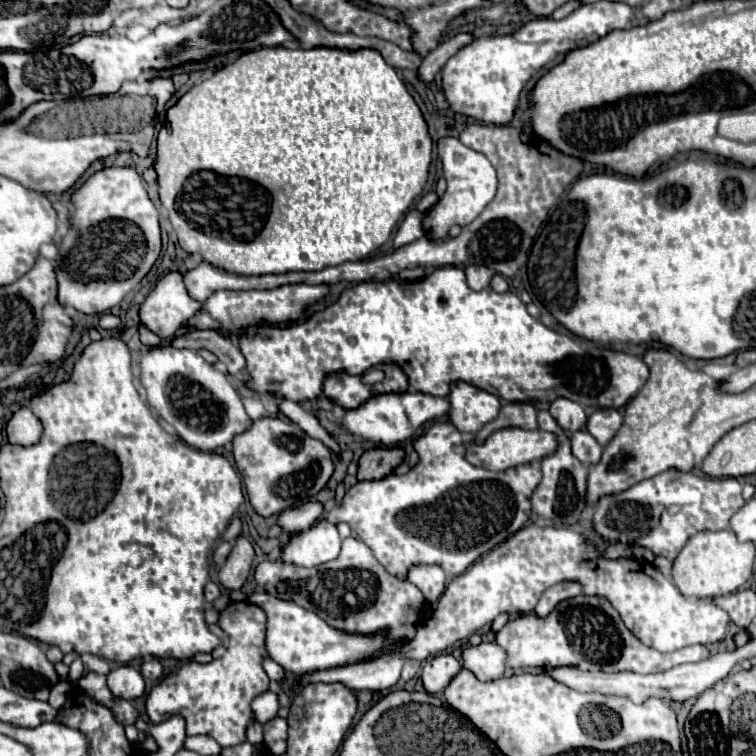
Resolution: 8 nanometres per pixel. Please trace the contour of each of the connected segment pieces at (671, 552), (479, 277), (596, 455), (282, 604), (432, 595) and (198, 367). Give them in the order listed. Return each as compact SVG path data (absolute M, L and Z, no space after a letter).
M668 469L656 477L644 479L636 483L634 487L616 493L616 495L604 495L596 503L592 525L594 531L604 539L604 541L620 541L624 545L636 545L636 547L646 547L650 549L656 557L666 557L670 561L676 559L684 543L696 535L698 531L718 531L718 529L728 529L730 517L742 507L742 483L734 477L724 477L724 479L712 479L712 477L698 477L696 473L684 473L676 469Z
M470 265L466 269L466 277L468 277L468 287L472 287L474 291L482 291L490 285L492 271L482 267L482 265Z
M586 429L572 433L570 439L572 439L572 455L578 461L582 461L584 465L592 465L592 463L600 461L602 447L598 445L598 441Z
M256 591L248 597L250 603L258 605L266 613L266 651L268 657L274 659L284 671L302 675L318 669L328 667L342 667L342 665L354 665L368 661L376 655L376 651L382 647L382 635L376 637L360 637L360 635L348 635L342 631L332 629L326 625L316 613L306 611L298 607L292 601L276 599L268 593Z
M416 565L408 571L408 581L414 583L428 603L440 599L446 589L446 573L438 565Z
M170 345L150 347L140 359L140 383L146 389L148 405L154 407L190 447L200 451L216 451L252 425L230 379L190 349L174 349Z

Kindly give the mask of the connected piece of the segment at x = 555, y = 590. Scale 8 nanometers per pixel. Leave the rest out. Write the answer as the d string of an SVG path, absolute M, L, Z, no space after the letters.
M564 581L564 583L556 583L552 587L548 587L548 591L544 591L544 595L540 597L538 605L536 605L536 615L540 617L546 617L560 601L564 599L570 599L570 597L576 597L584 591L584 587L580 587L580 583L576 581Z

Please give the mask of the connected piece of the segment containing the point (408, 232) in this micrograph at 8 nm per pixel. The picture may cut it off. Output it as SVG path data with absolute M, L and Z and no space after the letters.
M412 209L406 215L404 223L400 225L400 229L398 229L396 237L394 237L394 249L400 249L400 247L424 237L424 235L426 233L424 233L424 227L422 227L422 215L416 209Z

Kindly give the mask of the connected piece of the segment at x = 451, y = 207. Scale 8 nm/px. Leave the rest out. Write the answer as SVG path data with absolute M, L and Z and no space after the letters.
M446 137L438 141L438 155L442 157L442 169L444 169L448 189L444 197L426 213L426 227L430 227L426 231L434 241L446 239L448 229L452 225L464 227L472 223L496 193L496 171L482 153L464 147L456 137Z

